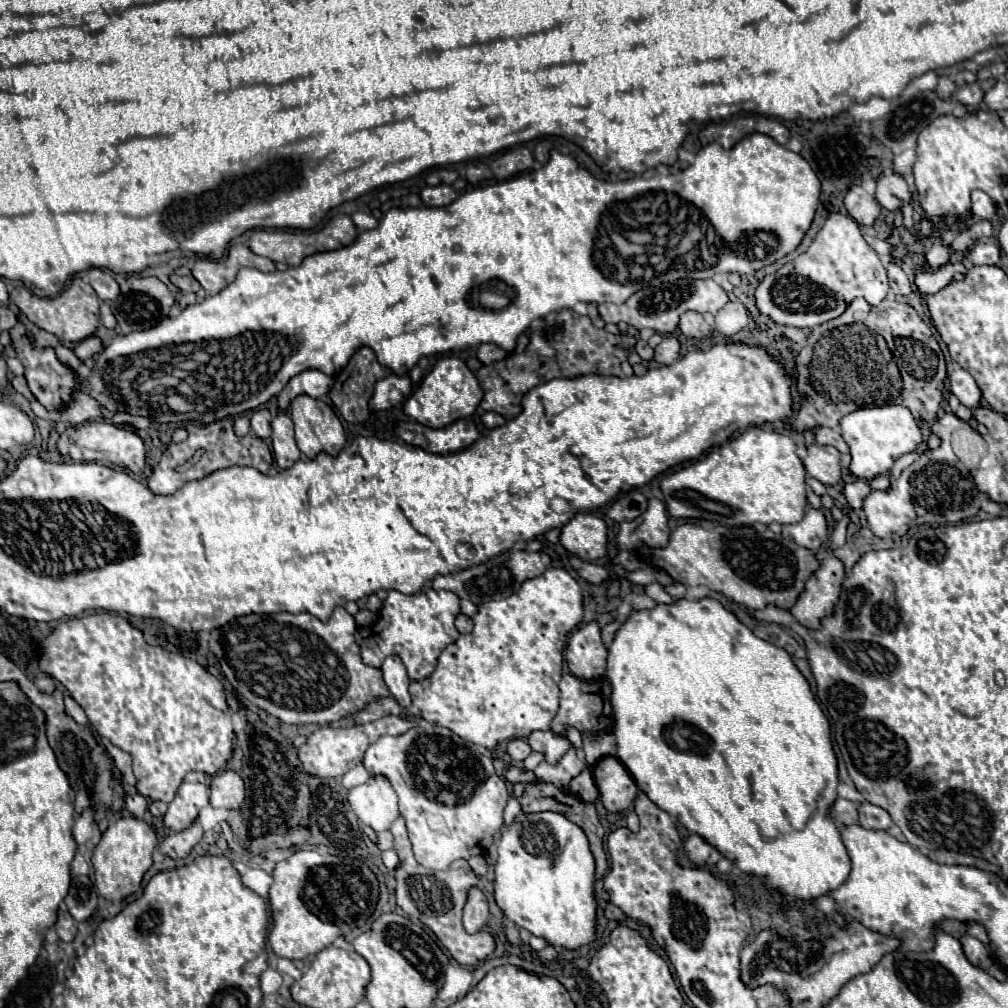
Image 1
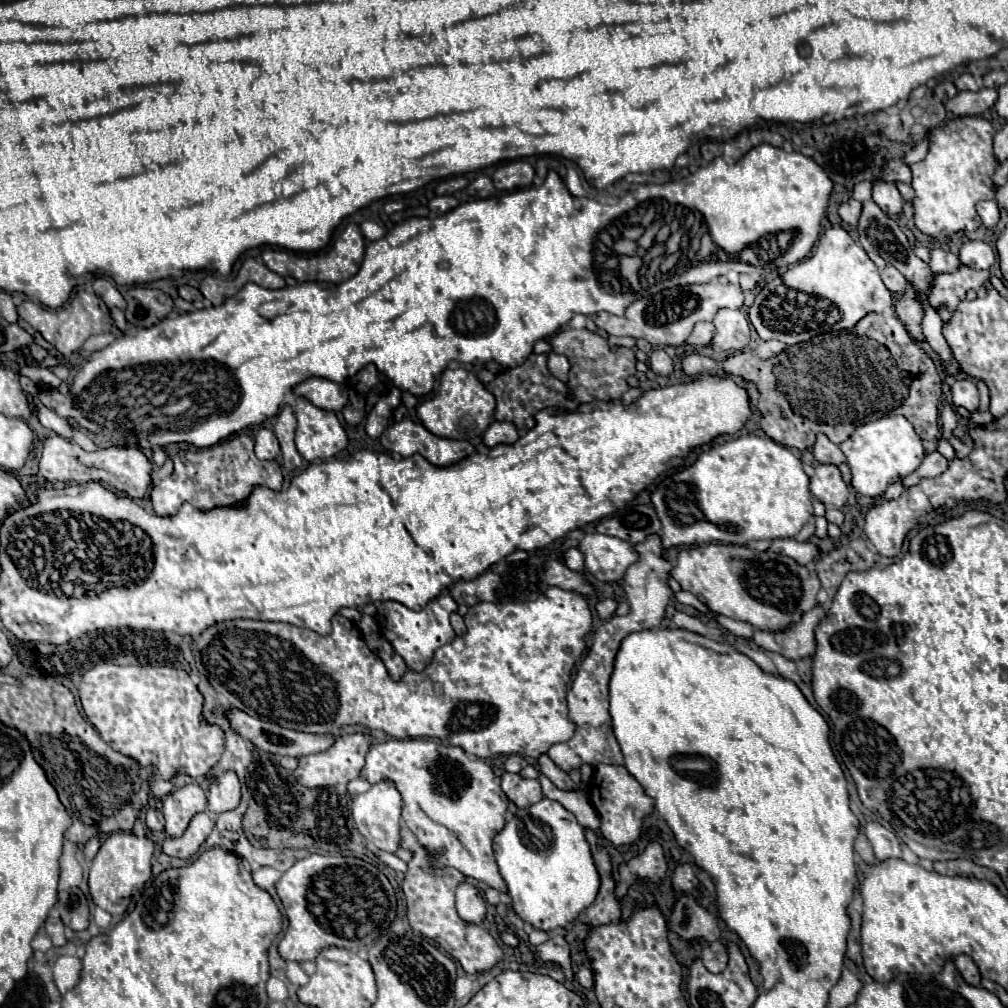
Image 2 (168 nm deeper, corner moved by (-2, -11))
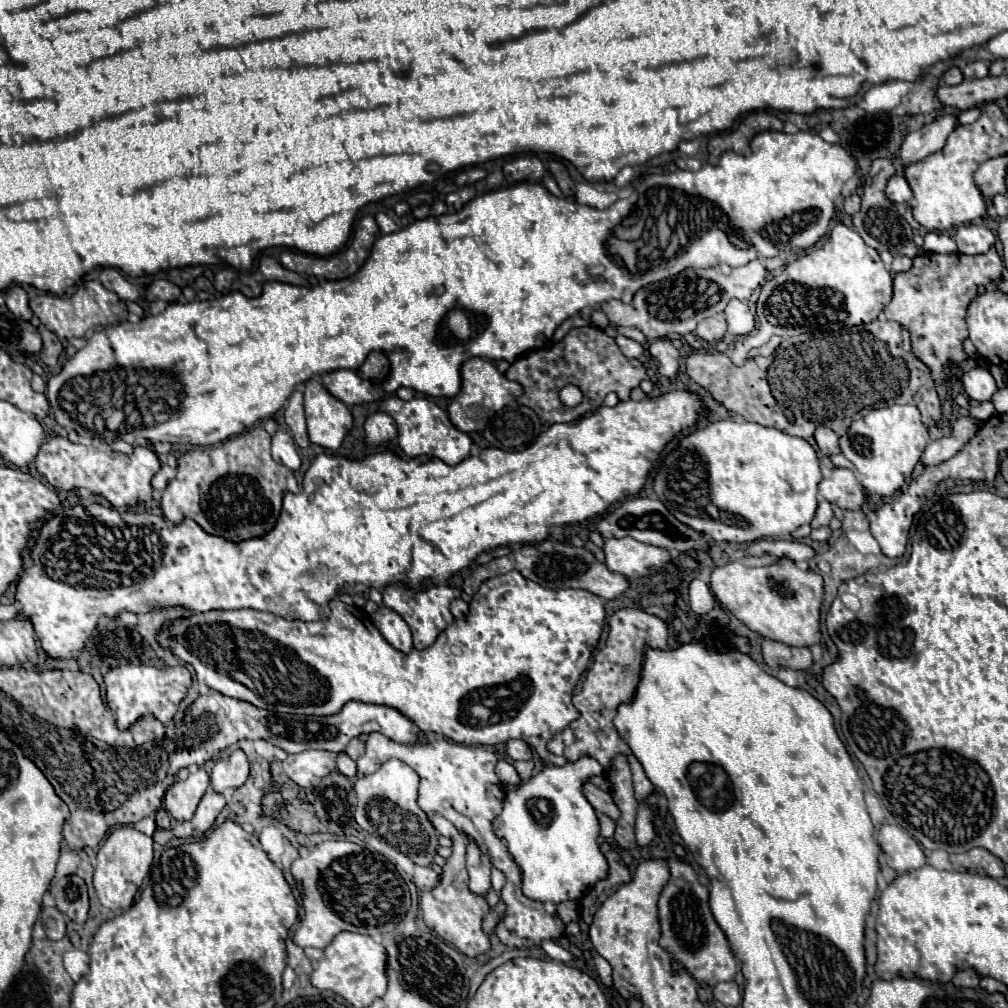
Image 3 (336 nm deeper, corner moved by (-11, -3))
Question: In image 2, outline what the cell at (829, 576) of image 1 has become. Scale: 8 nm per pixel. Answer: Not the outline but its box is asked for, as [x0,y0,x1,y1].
[754,604,826,658]

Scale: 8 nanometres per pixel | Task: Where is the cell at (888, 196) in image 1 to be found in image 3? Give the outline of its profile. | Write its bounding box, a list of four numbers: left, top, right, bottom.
[885,172,913,202]

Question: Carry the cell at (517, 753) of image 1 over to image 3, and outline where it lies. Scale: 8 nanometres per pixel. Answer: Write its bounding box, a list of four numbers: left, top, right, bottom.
[507,740,533,760]

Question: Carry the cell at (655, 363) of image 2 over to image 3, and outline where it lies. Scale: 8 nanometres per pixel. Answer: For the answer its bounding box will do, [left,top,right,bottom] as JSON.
[649,340,679,378]

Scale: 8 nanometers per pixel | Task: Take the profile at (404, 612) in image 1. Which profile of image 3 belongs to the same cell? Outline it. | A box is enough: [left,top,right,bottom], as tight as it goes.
[383,584,461,650]

